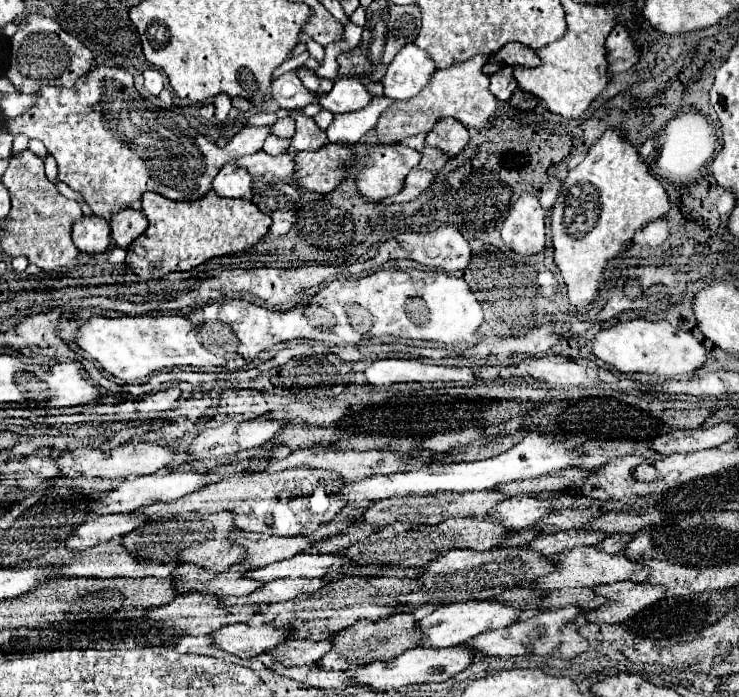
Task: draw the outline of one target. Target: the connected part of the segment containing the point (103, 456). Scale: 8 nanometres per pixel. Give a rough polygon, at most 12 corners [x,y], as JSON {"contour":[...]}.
{"contour":[[158,444],[56,454],[60,476],[154,474],[174,458]]}

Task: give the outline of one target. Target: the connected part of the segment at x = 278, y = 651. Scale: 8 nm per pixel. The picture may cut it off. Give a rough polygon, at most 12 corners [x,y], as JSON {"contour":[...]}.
{"contour":[[286,640],[268,654],[282,666],[318,662],[330,648],[322,642]]}

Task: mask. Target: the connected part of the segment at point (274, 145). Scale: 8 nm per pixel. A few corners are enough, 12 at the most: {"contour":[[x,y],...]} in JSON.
{"contour":[[270,134],[264,142],[266,154],[278,156],[286,152],[290,140]]}

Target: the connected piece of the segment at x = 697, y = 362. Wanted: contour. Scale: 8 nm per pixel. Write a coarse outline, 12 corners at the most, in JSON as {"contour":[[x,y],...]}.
{"contour":[[664,320],[596,334],[592,354],[618,372],[680,378],[708,360]]}

